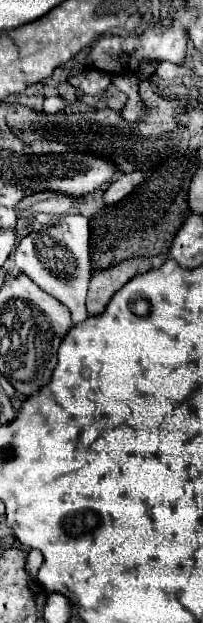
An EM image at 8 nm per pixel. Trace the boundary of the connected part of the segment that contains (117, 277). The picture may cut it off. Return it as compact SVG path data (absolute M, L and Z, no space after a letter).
M133 257L125 259L121 263L115 263L107 269L95 271L91 285L89 285L89 295L87 295L87 309L91 315L99 315L109 299L137 273L143 273L151 269L151 259L147 257Z

